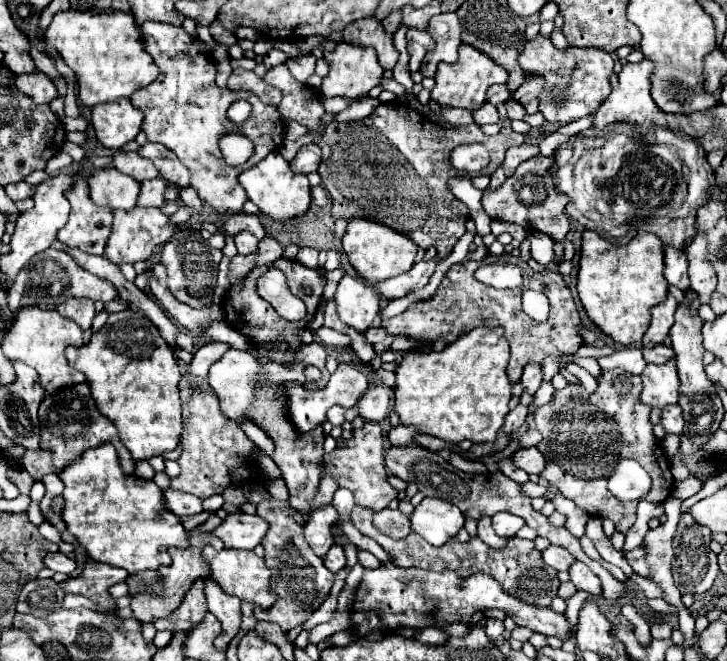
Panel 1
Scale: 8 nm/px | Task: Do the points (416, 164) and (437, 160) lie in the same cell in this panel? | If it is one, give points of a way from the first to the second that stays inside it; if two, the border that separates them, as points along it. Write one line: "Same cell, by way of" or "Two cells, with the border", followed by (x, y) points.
Same cell, by way of (426, 153)

